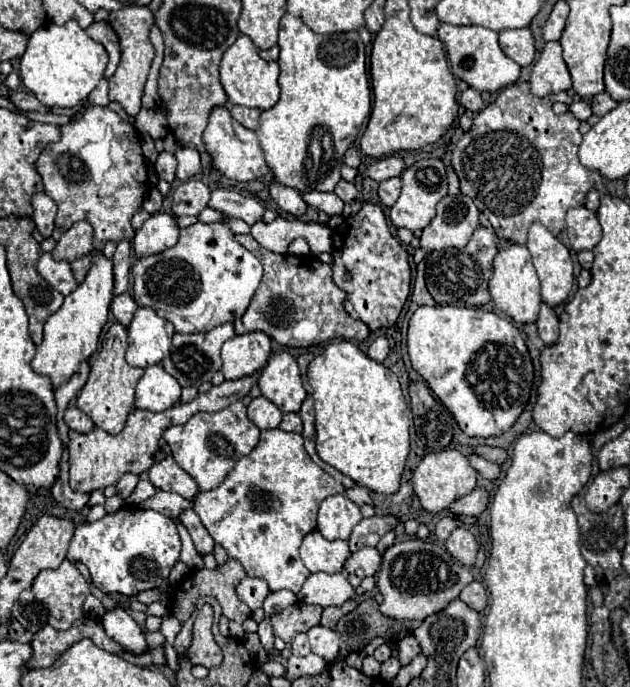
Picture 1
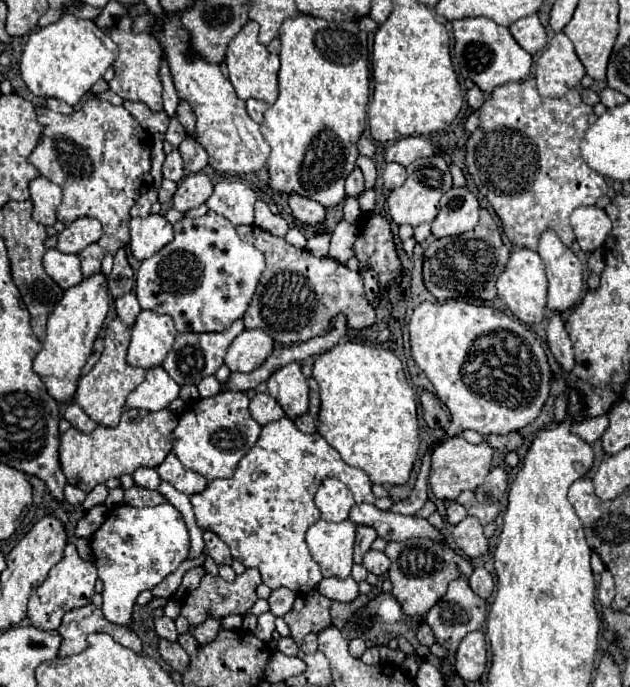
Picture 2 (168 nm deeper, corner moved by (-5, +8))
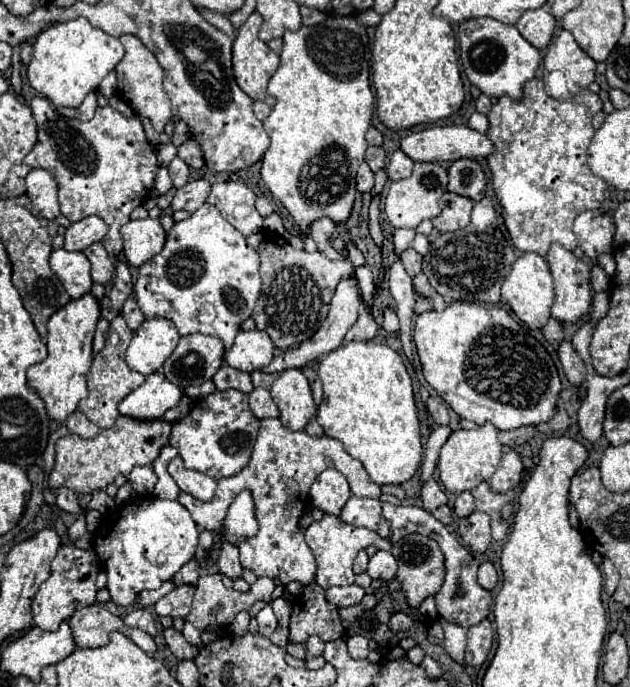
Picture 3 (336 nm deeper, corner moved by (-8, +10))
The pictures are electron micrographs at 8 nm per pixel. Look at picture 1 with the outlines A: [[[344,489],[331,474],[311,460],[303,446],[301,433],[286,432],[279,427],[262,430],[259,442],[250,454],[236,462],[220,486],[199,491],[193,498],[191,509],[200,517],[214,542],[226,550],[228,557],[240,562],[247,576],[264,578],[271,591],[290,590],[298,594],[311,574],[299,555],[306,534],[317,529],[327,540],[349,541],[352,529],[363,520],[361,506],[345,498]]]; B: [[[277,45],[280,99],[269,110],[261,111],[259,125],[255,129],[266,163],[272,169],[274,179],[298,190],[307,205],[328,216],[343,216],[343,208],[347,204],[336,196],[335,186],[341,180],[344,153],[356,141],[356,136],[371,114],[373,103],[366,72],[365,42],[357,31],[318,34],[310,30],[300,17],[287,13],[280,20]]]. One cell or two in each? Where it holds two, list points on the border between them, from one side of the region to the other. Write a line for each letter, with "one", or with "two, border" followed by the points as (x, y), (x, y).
A: two, border (342, 493), (338, 492), (329, 495), (318, 506), (316, 514), (317, 528)
B: two, border (333, 191), (309, 189), (300, 192)

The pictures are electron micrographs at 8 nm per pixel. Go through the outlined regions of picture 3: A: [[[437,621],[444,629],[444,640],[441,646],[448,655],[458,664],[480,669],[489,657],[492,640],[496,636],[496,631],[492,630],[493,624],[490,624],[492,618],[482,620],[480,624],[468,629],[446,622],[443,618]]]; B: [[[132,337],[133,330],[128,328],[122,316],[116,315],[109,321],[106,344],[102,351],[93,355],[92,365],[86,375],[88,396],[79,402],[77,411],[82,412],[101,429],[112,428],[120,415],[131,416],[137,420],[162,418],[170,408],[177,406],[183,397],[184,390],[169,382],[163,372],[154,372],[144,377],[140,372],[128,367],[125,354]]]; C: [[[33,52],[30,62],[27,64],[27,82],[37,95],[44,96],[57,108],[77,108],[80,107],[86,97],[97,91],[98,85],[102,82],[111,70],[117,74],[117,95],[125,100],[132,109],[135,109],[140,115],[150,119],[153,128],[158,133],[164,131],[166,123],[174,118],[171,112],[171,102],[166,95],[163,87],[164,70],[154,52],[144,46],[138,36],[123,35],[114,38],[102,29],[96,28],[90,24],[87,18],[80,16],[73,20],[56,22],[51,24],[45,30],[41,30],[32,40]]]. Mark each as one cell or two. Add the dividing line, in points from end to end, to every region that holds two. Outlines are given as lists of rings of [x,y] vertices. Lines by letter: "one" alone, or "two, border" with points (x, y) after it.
A: two, border (467, 629), (465, 646), (463, 663)
B: two, border (145, 377), (117, 406), (121, 414)
C: two, border (120, 39), (119, 42), (124, 49), (124, 53), (114, 66), (115, 69)

